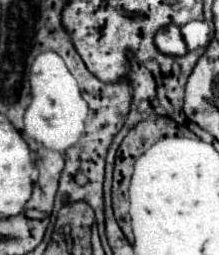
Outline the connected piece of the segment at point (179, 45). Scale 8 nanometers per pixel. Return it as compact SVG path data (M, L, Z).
M170 24L162 30L158 30L154 44L162 54L168 54L168 56L184 56L188 52L186 44L182 40L182 34L180 34L180 28L176 24Z

